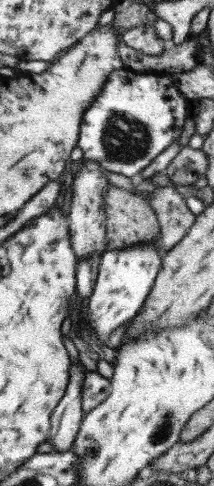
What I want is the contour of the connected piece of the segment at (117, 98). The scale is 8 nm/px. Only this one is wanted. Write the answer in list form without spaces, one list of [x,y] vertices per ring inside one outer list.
[[[122,67],[107,76],[103,88],[83,112],[76,146],[84,159],[94,161],[105,171],[135,179],[157,155],[178,140],[191,103],[173,87],[166,74],[131,72]]]

